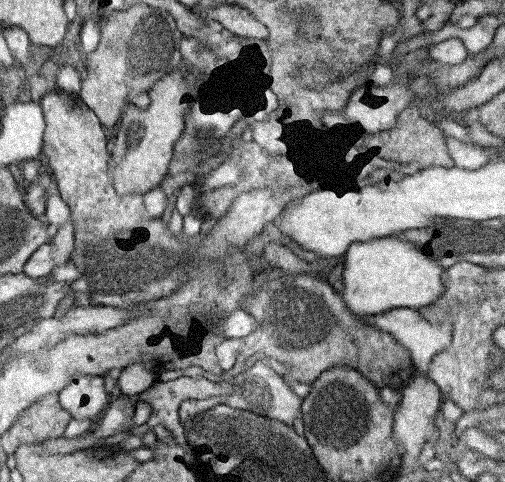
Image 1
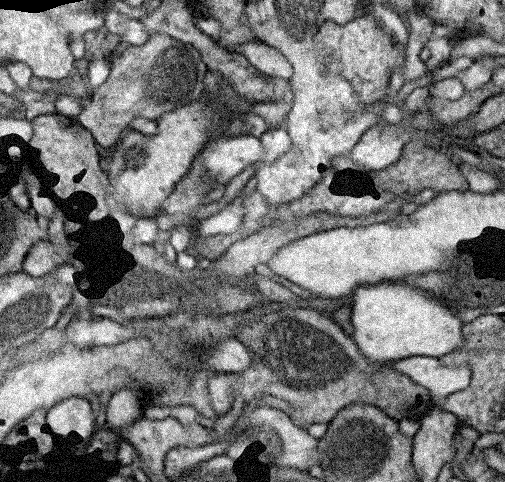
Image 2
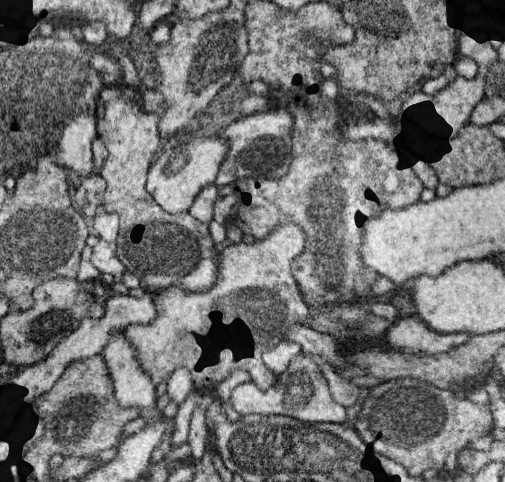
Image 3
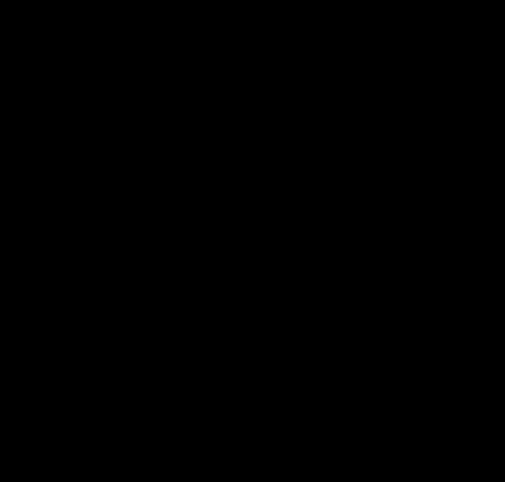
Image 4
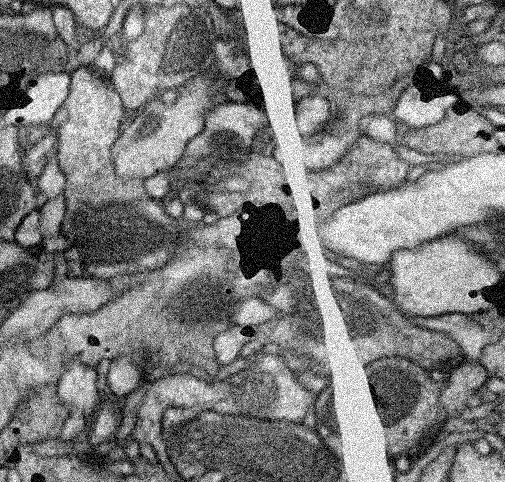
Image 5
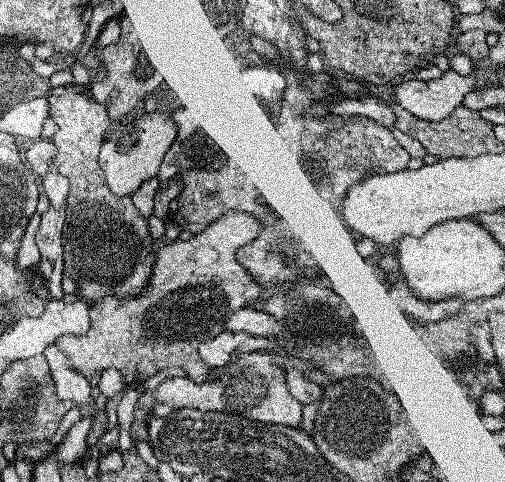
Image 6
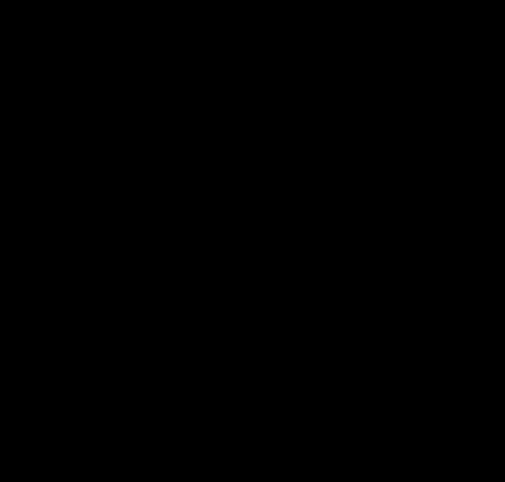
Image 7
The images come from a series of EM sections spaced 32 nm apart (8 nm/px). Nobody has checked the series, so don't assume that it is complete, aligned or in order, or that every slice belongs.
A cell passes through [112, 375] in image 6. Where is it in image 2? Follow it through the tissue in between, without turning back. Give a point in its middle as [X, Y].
[123, 409]

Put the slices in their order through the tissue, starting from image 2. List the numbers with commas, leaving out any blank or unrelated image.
2, 1, 5, 6, 3

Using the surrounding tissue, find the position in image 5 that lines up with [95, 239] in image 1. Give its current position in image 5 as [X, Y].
[88, 210]

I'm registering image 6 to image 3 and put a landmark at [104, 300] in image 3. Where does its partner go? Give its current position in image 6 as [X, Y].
[40, 302]

